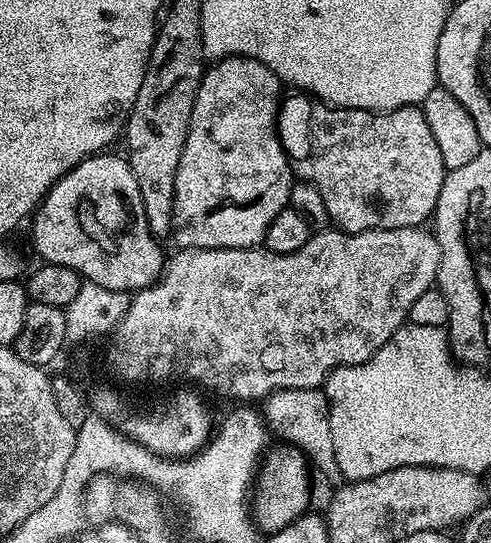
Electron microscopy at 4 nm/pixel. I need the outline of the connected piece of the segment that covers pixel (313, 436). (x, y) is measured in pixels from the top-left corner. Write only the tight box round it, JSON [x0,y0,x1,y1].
[262,388,347,514]

